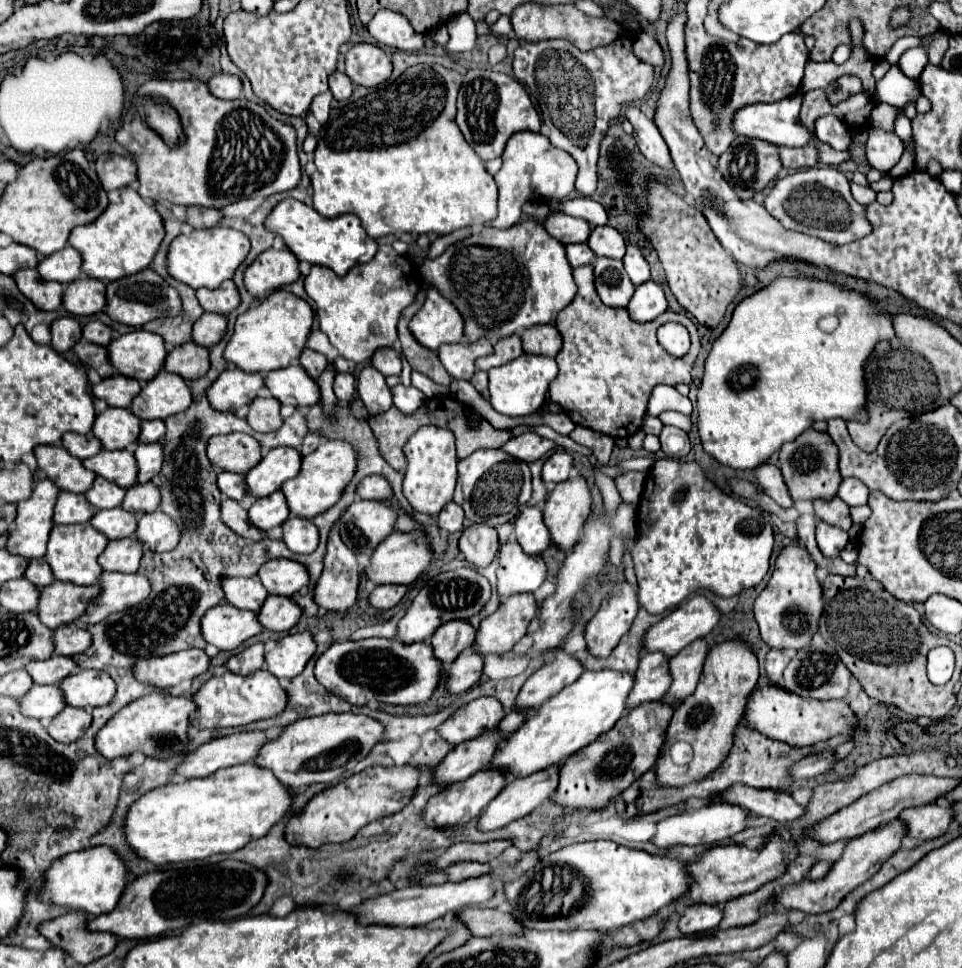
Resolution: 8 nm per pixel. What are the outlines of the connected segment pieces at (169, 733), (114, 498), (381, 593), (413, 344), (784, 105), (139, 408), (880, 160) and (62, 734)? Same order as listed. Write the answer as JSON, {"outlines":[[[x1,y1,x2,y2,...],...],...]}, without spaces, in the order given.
{"outlines":[[[155,690,143,698,133,700,97,732,95,736,97,752,107,760,129,756,133,752,141,752,149,758,161,760,185,754,191,744,189,728,193,712,197,712,197,704,191,698,171,696,167,692]],[[97,476,95,478,95,484,91,490,85,492,87,500,97,508,97,510,103,510,103,508,117,508,123,504,123,498,125,498,125,488,121,488,119,484,107,480,107,478,101,478]],[[379,584,369,594,369,602,371,602,371,606,375,606,379,610,389,610,389,608,393,608,393,606,399,604,399,600,405,596,405,592,407,592,407,586]],[[423,284,421,292,419,292,419,296,417,296,415,306,407,308,407,310,401,314,399,326,397,326,397,330,399,330,399,342,401,342,401,348,403,348,403,356,407,358,407,362,411,364,413,370,417,370,417,372,429,376,433,382,437,382,437,384,441,384,441,386,449,386,449,384,453,382,453,378,443,370,443,364,441,364,437,352,433,352,433,350,421,346,421,344,415,340,415,336,411,334,411,330,409,330,409,322,411,322,413,314,421,308,421,304,423,304,423,300,425,300,425,290,427,290,427,286,429,286,429,284]],[[795,94,793,98,785,98,781,102,773,102,773,104,753,104,753,106,745,106,745,110,737,112,737,118,735,118,735,130,739,136,749,136,749,138,761,138,761,140,767,140,767,142,773,142,777,146,789,146,789,148,803,148,807,144,813,144,817,148,817,154,819,154,819,164,827,164,827,166,833,166,833,164,841,164,851,160,851,150,843,150,843,152,837,152,833,146,821,142,817,138,815,132,811,132,809,128,805,128,801,122,799,122,799,108,801,108,801,94]],[[163,370,139,392,131,402,131,412,141,420,161,418,165,420,171,414,179,414,189,408,193,402,189,380]],[[871,130,869,140,865,144,867,162,877,168,889,172,903,154,903,142,895,132,885,130]],[[67,706,59,716,53,718,47,732,57,742,69,744,69,742,77,742,83,736,83,732,91,726,91,722,93,722,93,716,85,708]]]}

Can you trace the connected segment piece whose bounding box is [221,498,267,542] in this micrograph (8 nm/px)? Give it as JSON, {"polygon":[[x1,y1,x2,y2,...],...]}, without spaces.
{"polygon":[[225,498,221,502,221,516,225,518,225,524,235,530,239,536,243,536,245,540,261,540,261,538,267,538,267,532,263,532,261,528,257,528,255,524,251,526,251,520,249,520,249,514,245,510,245,506,241,506,237,500,229,500]]}

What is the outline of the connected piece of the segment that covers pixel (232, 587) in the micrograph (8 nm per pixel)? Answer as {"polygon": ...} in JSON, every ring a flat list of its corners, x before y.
{"polygon":[[257,576,225,578,223,590,225,590,225,598,233,606,241,610,253,610,253,612,259,612,261,604,269,596,269,592,265,590,265,586,261,586,261,580]]}

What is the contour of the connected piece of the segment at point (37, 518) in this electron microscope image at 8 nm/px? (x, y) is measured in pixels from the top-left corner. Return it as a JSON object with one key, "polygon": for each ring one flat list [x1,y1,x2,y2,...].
{"polygon":[[43,478,35,484,33,496,17,504,15,530,9,532,7,550,25,558,41,558,47,550,49,532,53,528,53,508,59,496,57,484]]}

